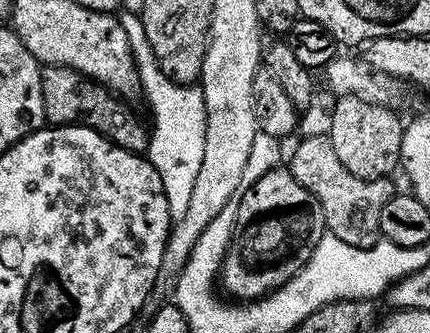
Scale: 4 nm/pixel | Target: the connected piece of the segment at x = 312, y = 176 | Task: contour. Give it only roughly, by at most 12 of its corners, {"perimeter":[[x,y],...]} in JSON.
{"perimeter":[[328,133],[287,168],[319,200],[325,229],[359,248],[379,241],[389,178],[343,168]]}

